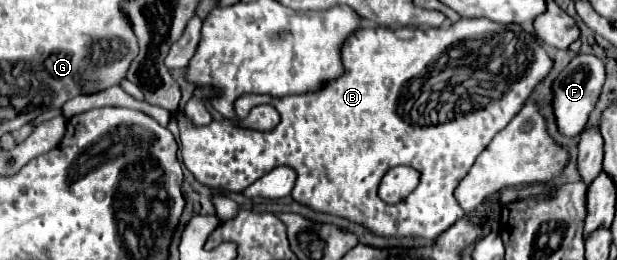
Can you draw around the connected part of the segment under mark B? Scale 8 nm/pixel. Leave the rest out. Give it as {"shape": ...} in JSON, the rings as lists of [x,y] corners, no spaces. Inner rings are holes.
{"shape":[[[459,19],[447,29],[361,27],[355,35],[345,39],[341,59],[343,75],[325,83],[315,93],[287,95],[285,99],[273,99],[271,95],[243,95],[235,101],[235,115],[239,121],[245,119],[255,105],[273,105],[281,113],[281,123],[273,131],[239,127],[235,119],[227,117],[211,121],[205,127],[191,127],[191,123],[177,113],[185,167],[205,187],[225,193],[241,193],[271,169],[287,165],[297,173],[293,199],[303,207],[363,225],[377,237],[421,237],[435,241],[465,215],[453,197],[453,189],[469,173],[469,167],[489,141],[519,113],[533,87],[553,65],[531,33],[523,31],[519,25],[499,25],[489,19]],[[403,163],[409,167],[421,167],[423,185],[419,185],[419,189],[415,189],[405,201],[389,205],[381,201],[377,189],[383,175],[391,167]]]}

